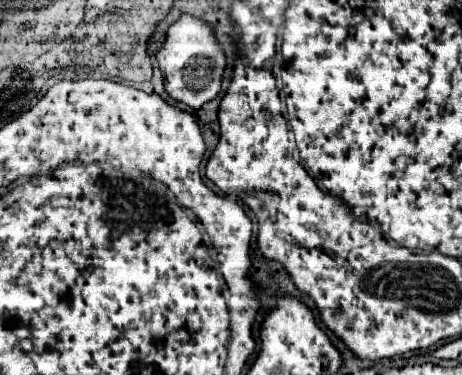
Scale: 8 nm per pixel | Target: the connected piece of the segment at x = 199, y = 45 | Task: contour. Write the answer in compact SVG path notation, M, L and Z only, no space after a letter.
M182 16L176 24L172 24L168 30L166 46L156 54L156 60L164 74L166 92L172 100L198 110L202 104L218 96L226 60L214 38L214 30L204 20L194 16Z

